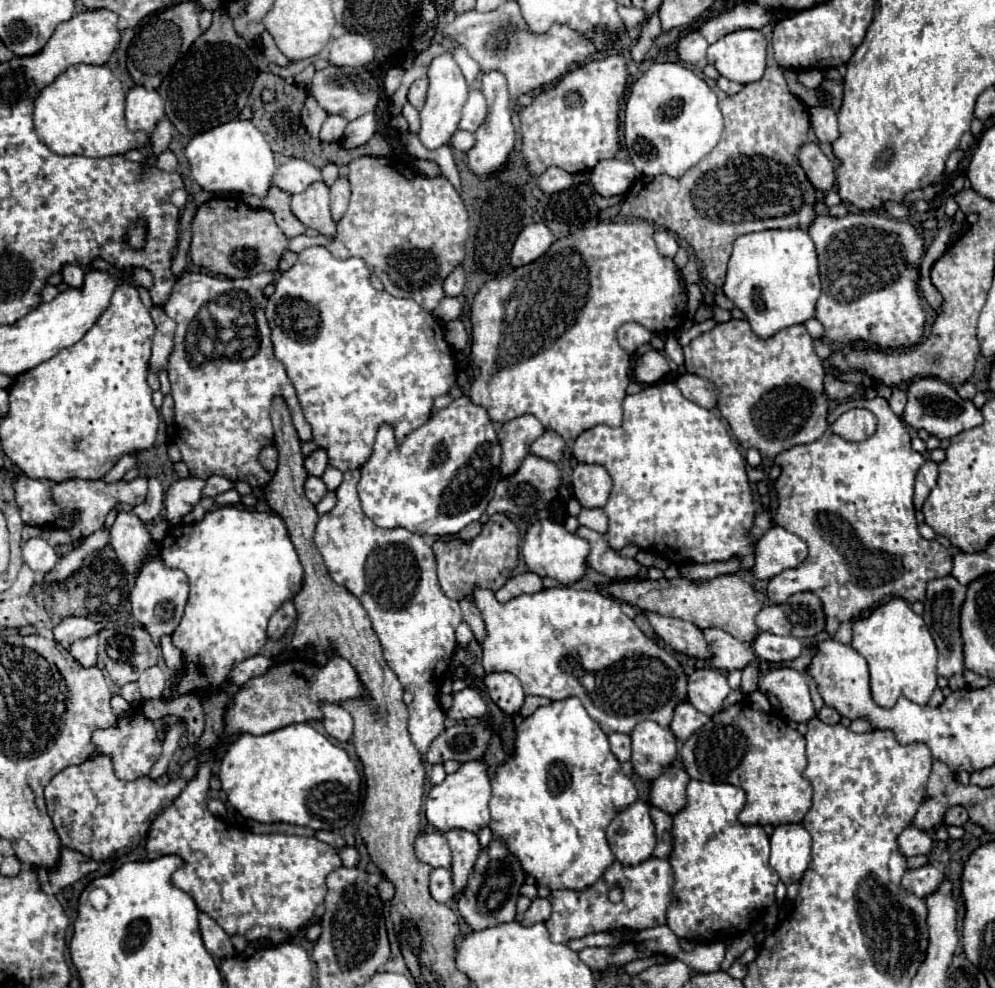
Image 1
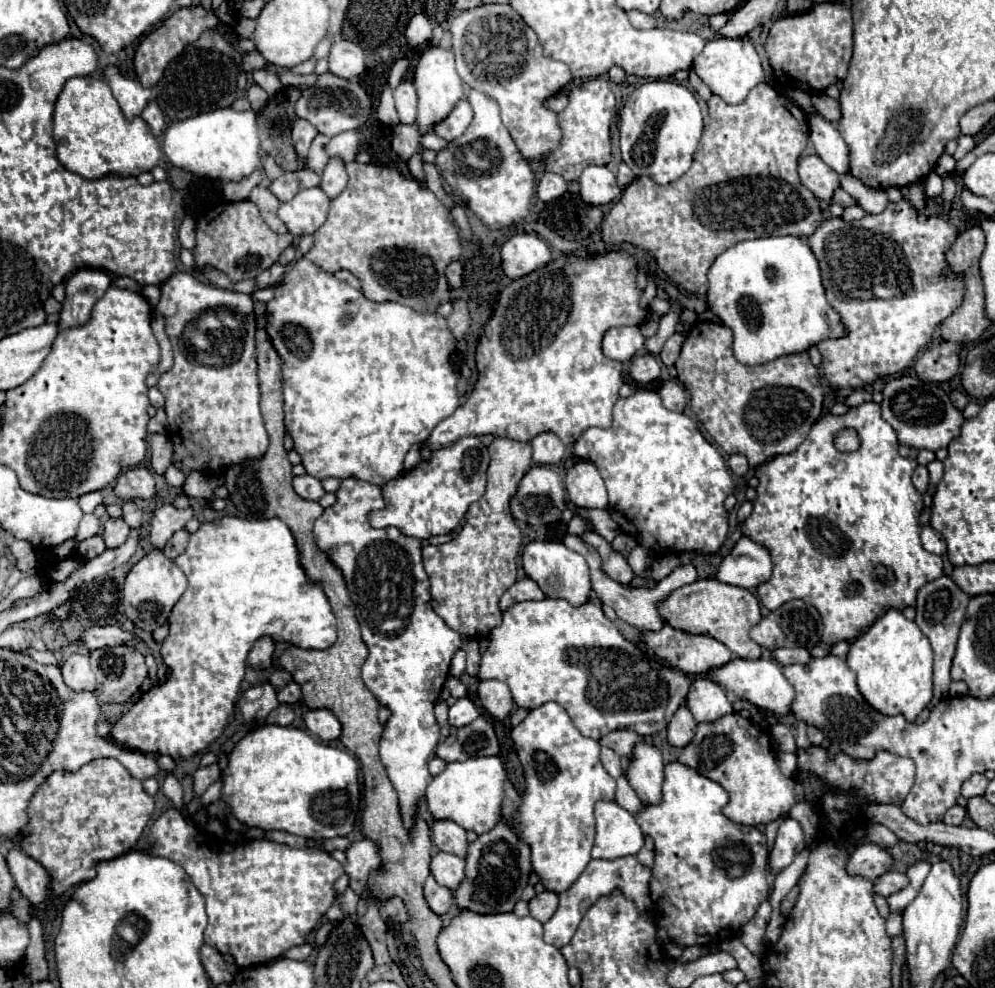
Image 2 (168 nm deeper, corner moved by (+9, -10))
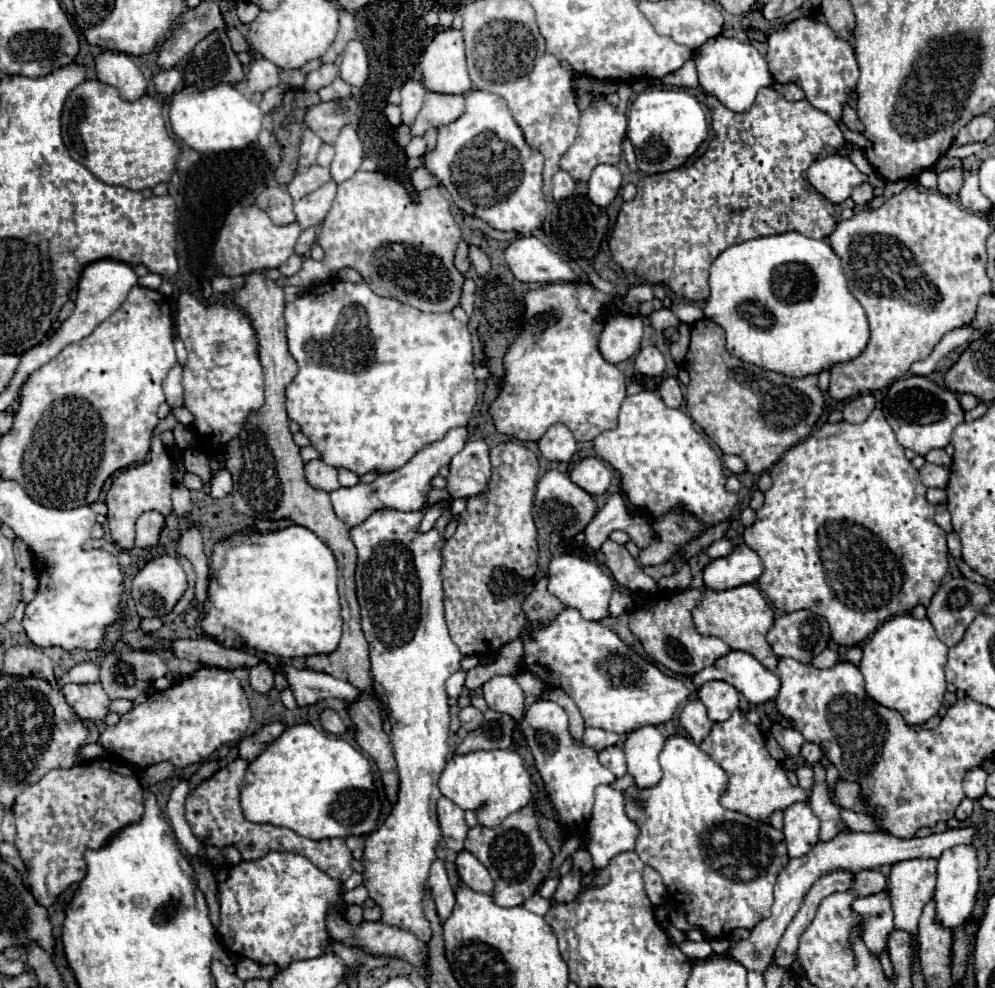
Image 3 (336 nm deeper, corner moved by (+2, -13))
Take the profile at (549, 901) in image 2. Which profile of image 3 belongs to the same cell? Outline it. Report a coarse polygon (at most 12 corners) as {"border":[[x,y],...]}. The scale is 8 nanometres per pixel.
{"border":[[572,870],[562,876],[554,902],[570,902],[580,892],[584,874]]}

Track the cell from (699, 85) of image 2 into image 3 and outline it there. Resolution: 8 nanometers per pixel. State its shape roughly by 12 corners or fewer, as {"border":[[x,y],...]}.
{"border":[[686,60],[684,68],[652,78],[652,86],[684,86],[698,88],[694,60]]}

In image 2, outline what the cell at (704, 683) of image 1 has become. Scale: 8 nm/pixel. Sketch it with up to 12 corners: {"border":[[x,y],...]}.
{"border":[[707,677],[693,679],[687,707],[697,723],[733,711],[725,691]]}

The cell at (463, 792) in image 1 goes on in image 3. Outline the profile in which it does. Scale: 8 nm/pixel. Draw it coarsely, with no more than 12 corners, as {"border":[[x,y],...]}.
{"border":[[516,750],[448,760],[442,796],[498,826],[532,800]]}

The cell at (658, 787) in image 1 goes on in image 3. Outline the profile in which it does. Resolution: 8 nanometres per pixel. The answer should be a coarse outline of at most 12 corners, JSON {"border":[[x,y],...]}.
{"border":[[656,726],[624,738],[628,774],[640,788],[660,782],[664,736]]}

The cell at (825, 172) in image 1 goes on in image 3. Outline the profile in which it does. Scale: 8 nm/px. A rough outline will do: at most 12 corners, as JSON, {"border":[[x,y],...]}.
{"border":[[840,154],[818,158],[808,180],[834,204],[864,182],[886,184],[878,172],[862,174]]}

